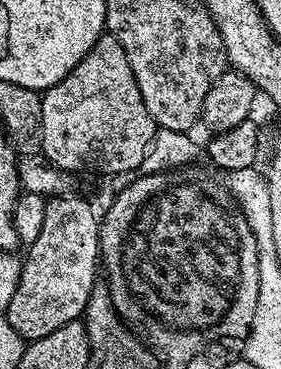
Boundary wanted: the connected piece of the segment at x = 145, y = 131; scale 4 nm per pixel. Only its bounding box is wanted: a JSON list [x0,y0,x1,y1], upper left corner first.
[40,34,158,174]

